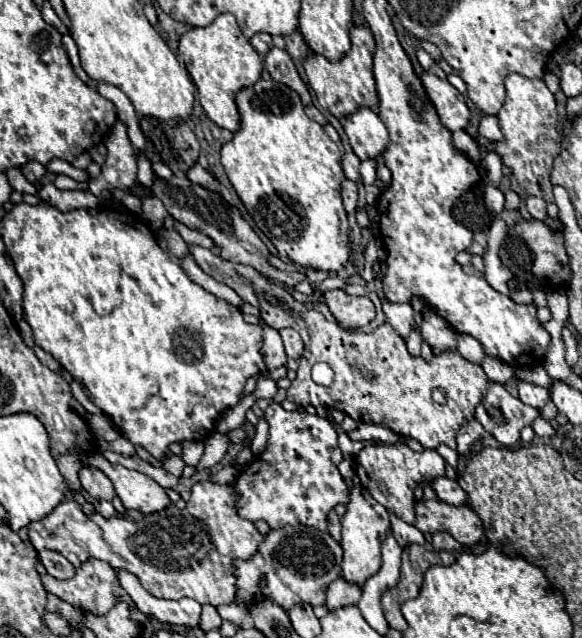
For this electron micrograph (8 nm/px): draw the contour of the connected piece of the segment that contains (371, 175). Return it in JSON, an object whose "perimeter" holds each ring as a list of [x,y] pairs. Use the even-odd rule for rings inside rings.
{"perimeter":[[[373,159],[361,163],[359,173],[361,173],[361,179],[363,179],[365,185],[371,185],[371,183],[375,181],[375,169],[377,169],[377,167],[375,167],[375,161],[373,161]]]}

